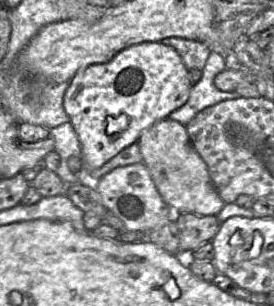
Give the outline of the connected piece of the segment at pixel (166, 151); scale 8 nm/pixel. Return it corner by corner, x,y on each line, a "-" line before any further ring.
165,118
142,132
138,145
143,163
162,199
177,214
193,213
198,216
217,216
225,203
209,175
208,166
192,146
186,126

